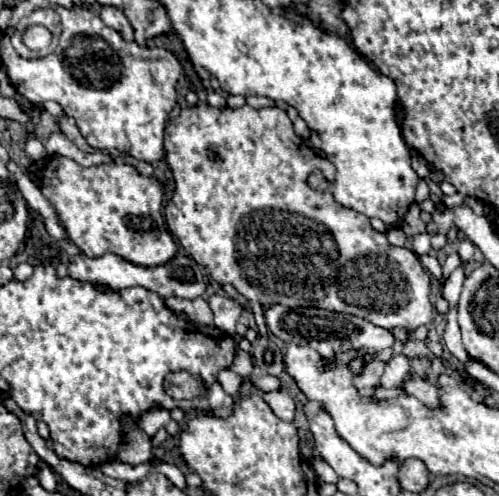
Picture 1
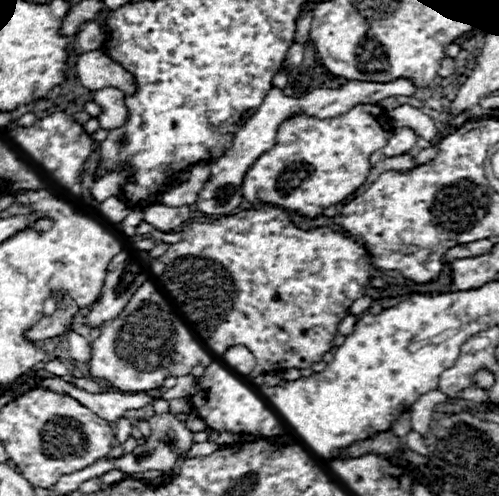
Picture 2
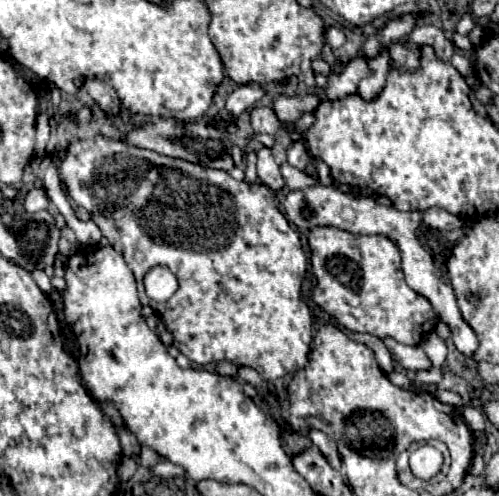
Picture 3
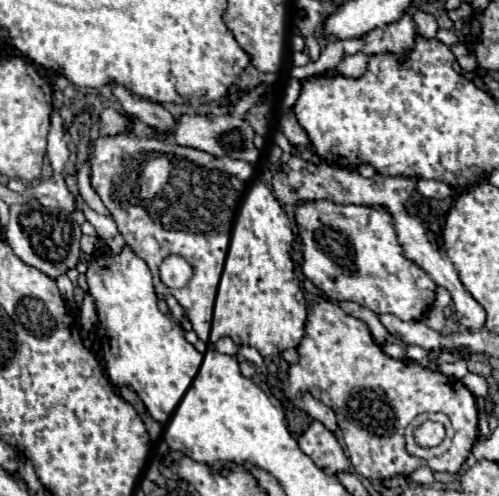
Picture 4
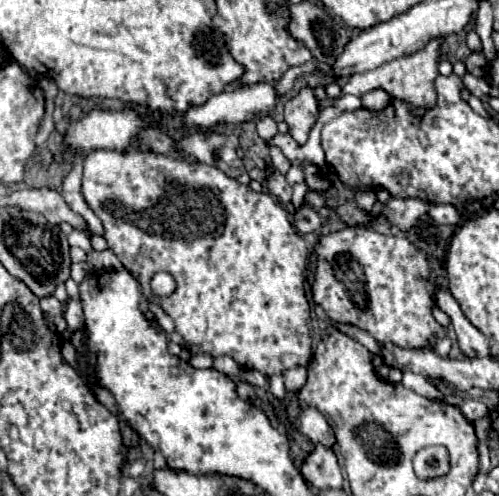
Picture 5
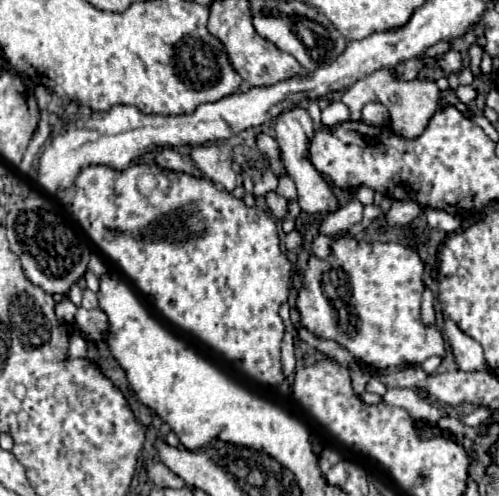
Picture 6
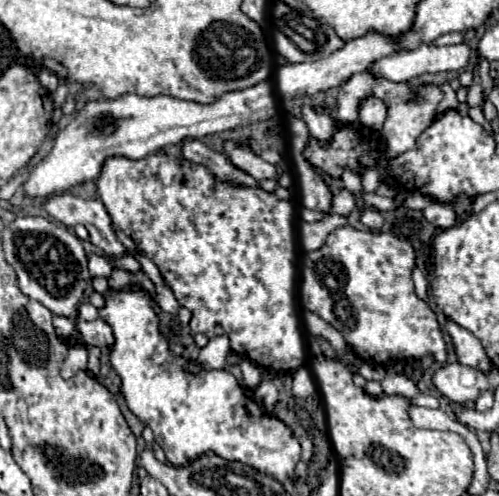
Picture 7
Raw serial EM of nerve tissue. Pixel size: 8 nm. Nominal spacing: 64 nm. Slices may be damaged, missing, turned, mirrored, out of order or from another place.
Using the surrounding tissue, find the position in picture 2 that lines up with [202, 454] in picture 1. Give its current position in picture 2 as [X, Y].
[48, 136]

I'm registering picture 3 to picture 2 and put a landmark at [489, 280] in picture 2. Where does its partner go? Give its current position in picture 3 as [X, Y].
[308, 485]

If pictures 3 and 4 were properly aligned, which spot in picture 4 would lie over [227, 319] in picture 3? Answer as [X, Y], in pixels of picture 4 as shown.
[226, 300]

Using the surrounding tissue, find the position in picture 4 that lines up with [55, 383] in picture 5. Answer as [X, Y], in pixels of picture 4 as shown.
[76, 376]

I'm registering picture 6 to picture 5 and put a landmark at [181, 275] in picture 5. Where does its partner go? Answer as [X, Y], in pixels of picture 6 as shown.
[168, 291]

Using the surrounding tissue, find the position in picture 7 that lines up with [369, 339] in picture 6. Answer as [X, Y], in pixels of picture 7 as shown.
[366, 326]

